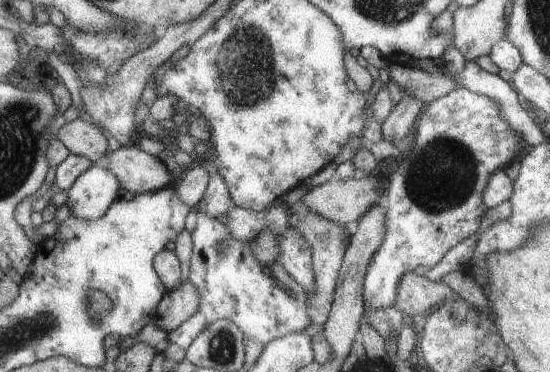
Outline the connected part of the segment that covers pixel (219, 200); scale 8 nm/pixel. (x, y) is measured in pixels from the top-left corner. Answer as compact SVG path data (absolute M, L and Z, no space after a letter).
M212 156L206 157L202 164L208 170L211 182L200 201L198 212L203 212L203 214L215 219L225 219L227 212L231 208L235 208L236 204L231 200L227 184L219 175L218 164L214 158Z

